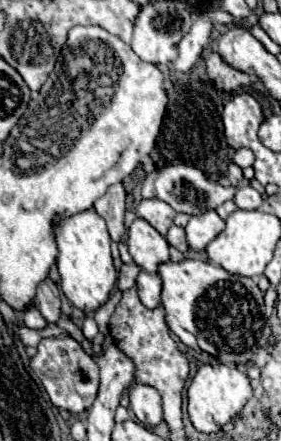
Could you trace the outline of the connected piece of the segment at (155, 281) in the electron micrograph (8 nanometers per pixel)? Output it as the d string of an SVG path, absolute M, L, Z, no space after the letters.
M142 271L136 279L136 289L138 289L138 295L140 295L142 303L148 309L154 309L154 307L162 305L162 297L160 297L162 295L162 279L158 275Z

